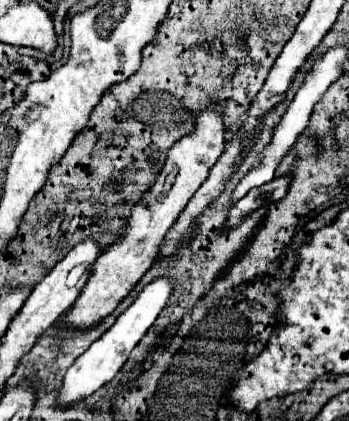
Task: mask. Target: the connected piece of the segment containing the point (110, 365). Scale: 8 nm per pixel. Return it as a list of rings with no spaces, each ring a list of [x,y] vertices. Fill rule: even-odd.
[[[170,275],[156,277],[152,283],[148,283],[140,291],[140,295],[134,299],[134,303],[116,319],[116,323],[98,341],[94,341],[82,353],[82,357],[78,357],[78,361],[66,371],[64,385],[62,385],[60,395],[58,395],[58,403],[60,405],[72,405],[72,403],[76,403],[76,401],[80,401],[80,399],[96,393],[104,383],[108,383],[120,371],[120,367],[126,363],[130,351],[138,345],[138,341],[154,325],[156,317],[166,307],[172,291],[174,291],[174,279]]]

